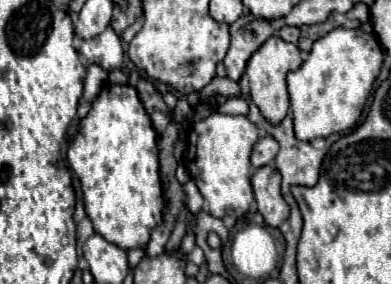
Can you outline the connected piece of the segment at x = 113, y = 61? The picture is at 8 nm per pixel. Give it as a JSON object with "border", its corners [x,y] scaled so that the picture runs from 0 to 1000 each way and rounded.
{"border":[[[281,92],[246,134],[210,141],[199,176],[225,211],[225,225],[251,225],[271,254],[302,246],[312,232],[312,204],[317,204],[312,148],[307,127]]]}

